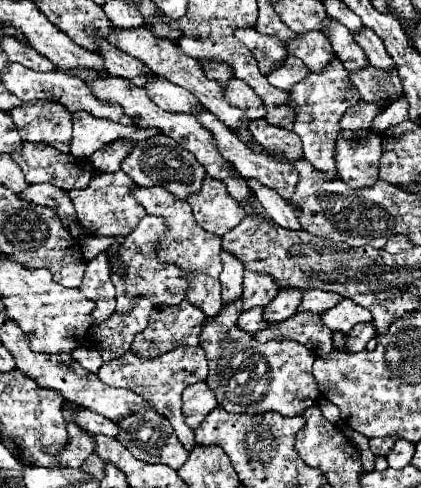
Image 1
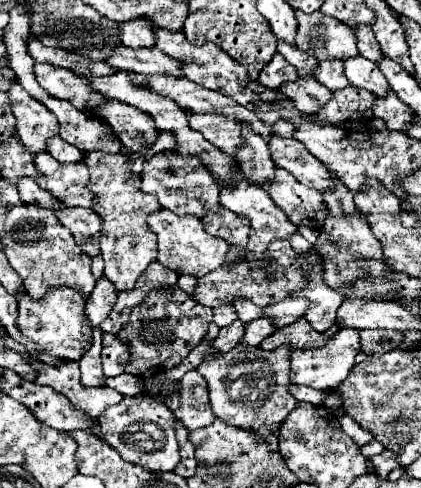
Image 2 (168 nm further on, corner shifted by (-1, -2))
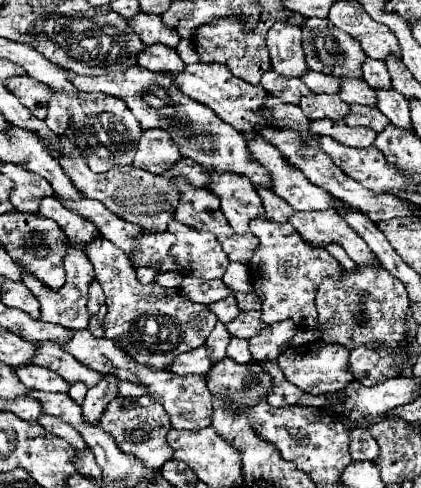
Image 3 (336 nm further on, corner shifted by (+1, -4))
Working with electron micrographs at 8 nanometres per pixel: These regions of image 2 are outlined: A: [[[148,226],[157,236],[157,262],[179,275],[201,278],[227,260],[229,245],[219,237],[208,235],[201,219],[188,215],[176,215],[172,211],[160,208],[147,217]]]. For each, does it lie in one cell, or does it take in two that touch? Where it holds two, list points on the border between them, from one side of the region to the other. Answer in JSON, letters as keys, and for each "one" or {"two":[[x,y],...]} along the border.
{"A":"one"}

